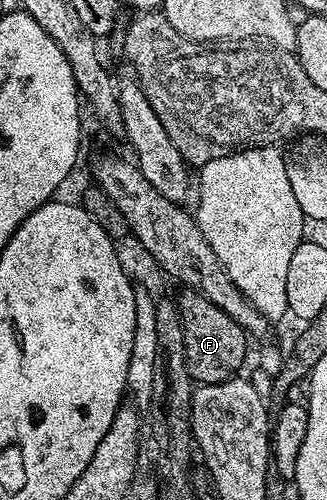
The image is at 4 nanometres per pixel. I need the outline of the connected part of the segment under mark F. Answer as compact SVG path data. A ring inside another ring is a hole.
M189 294L185 301L180 301L179 307L185 328L186 366L192 379L198 385L234 379L245 360L246 331L231 314L223 314L219 306L202 296Z

